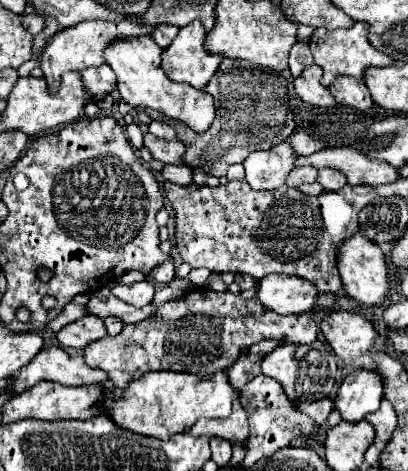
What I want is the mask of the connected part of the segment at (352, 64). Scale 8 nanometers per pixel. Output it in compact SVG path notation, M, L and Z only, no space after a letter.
M354 23L350 29L336 29L336 31L328 31L328 29L316 29L308 41L312 55L314 55L314 63L322 67L324 75L320 79L320 83L324 87L328 87L328 83L332 83L332 79L336 79L338 75L348 75L354 79L362 79L364 71L368 67L386 67L388 63L392 63L392 59L388 59L388 55L384 55L382 51L374 51L372 45L366 39L368 25L366 23Z

